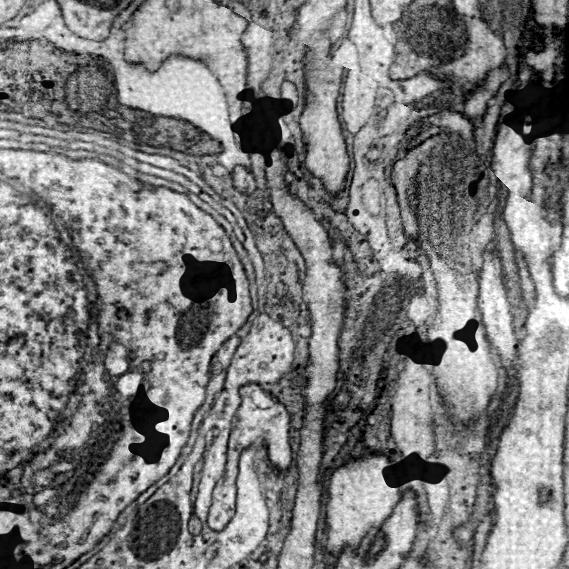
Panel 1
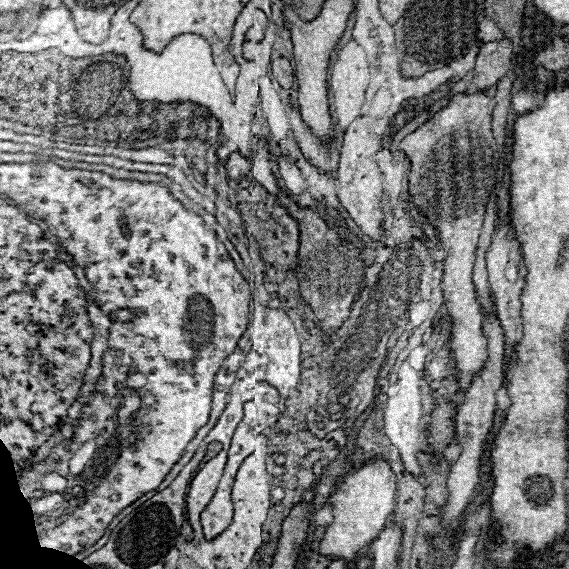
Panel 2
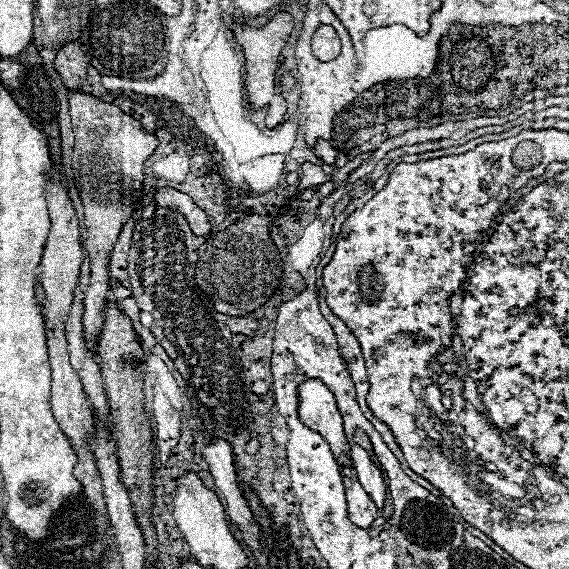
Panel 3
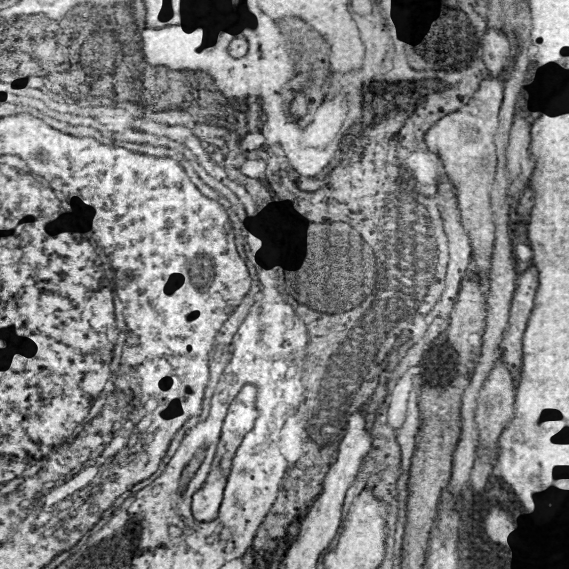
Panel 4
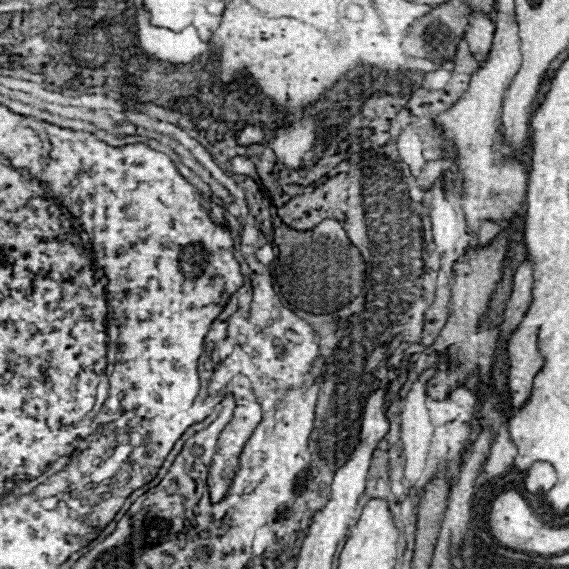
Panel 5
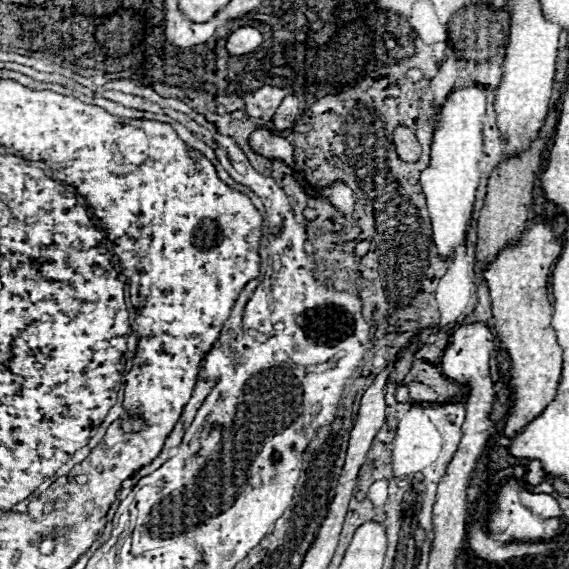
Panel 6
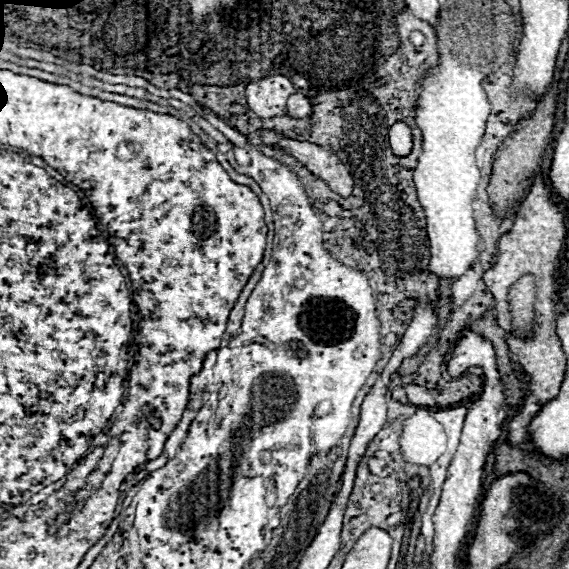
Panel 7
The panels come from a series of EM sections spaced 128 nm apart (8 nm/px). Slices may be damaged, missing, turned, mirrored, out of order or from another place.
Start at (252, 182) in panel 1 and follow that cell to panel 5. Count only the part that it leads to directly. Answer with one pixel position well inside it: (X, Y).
(250, 135)

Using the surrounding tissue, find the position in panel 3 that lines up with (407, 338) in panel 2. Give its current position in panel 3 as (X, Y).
(161, 340)

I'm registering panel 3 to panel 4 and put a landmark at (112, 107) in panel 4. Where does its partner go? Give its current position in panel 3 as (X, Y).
(456, 107)

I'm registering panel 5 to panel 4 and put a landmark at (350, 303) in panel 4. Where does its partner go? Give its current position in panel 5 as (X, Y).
(338, 306)

